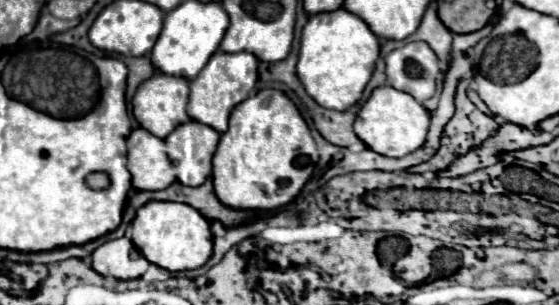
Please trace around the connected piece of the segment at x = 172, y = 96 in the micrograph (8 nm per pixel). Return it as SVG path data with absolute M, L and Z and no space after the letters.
M157 72L155 76L151 76L139 86L133 98L133 116L137 118L141 128L145 128L153 136L167 138L179 124L189 122L189 116L185 112L187 102L189 102L189 82L185 78L167 76L167 74Z

